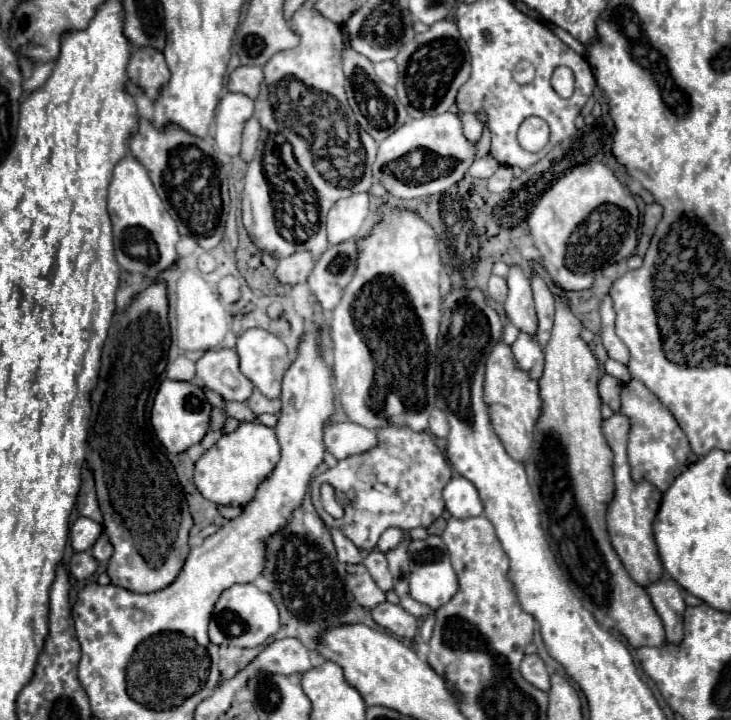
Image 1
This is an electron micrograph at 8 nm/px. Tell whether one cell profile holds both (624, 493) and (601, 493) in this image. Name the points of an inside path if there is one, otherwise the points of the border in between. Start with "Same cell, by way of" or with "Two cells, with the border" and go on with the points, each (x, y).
Two cells, with the border (605, 439), (611, 451), (613, 451), (612, 468), (615, 492), (607, 507), (606, 524), (612, 546), (615, 548)

